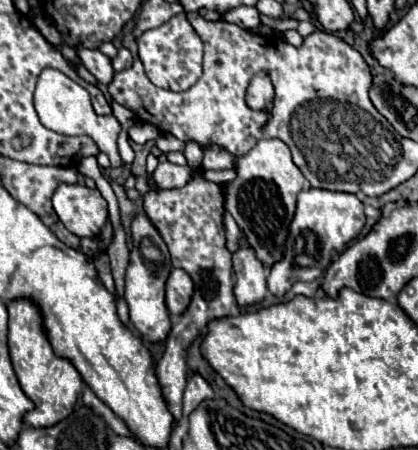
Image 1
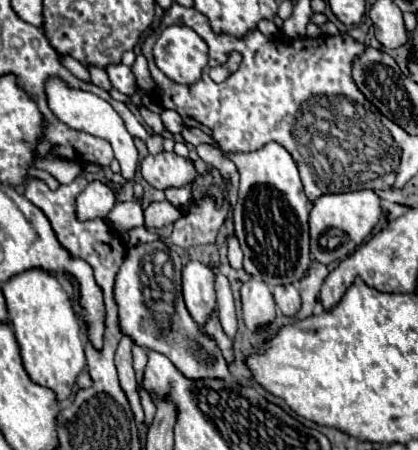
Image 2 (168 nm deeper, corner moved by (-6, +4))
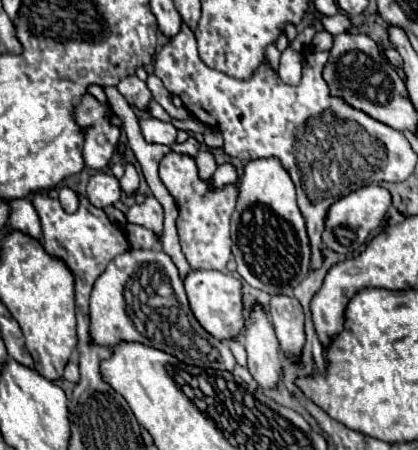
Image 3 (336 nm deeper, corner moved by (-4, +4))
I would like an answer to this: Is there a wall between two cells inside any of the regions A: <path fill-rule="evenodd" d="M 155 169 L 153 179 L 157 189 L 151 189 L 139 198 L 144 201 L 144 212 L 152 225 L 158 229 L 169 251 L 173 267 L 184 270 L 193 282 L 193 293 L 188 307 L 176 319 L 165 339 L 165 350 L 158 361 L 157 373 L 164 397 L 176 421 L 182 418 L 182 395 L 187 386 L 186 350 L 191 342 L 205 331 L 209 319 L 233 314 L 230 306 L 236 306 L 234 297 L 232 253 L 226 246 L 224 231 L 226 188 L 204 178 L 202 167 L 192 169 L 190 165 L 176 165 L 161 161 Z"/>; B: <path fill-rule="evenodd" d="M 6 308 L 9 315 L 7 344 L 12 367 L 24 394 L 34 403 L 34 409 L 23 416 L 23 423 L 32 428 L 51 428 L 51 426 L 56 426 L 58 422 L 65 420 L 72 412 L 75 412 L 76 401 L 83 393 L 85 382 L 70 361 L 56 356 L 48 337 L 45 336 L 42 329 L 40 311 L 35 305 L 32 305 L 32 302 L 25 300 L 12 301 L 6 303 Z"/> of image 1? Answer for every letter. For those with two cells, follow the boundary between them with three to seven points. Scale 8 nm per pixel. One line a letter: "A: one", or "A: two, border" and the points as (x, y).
A: two, border (194, 170), (183, 185), (170, 189), (157, 189)
B: one

